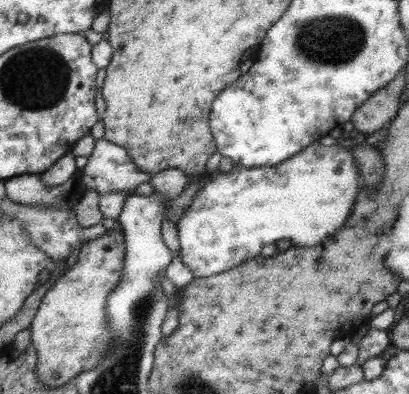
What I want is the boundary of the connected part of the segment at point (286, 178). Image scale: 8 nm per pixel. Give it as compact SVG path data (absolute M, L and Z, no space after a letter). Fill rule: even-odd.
M313 142L310 146L307 146L306 149L302 149L299 153L296 153L294 157L276 166L262 168L254 166L252 168L247 168L236 164L227 173L221 173L221 175L213 177L210 181L206 181L202 189L200 189L198 197L190 204L190 209L184 213L182 219L176 224L179 243L178 256L182 258L182 262L186 264L186 267L194 274L194 277L208 278L219 273L227 272L228 270L232 270L235 267L253 260L256 256L260 256L264 246L276 244L280 240L290 240L292 247L316 246L316 244L324 242L326 238L334 236L334 234L344 226L344 222L347 223L348 218L351 217L351 213L354 212L356 198L358 198L360 193L360 184L362 184L362 182L360 182L359 168L356 159L353 157L351 148L338 145L324 146L320 145L319 142Z

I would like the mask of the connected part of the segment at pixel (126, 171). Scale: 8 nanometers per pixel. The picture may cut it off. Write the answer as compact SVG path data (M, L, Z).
M102 138L96 141L86 165L79 170L79 179L75 188L78 194L84 191L96 191L98 195L112 192L129 195L130 193L134 193L140 184L149 182L151 178L150 174L146 174L146 172L140 170L134 164L134 161L130 158L124 147Z

